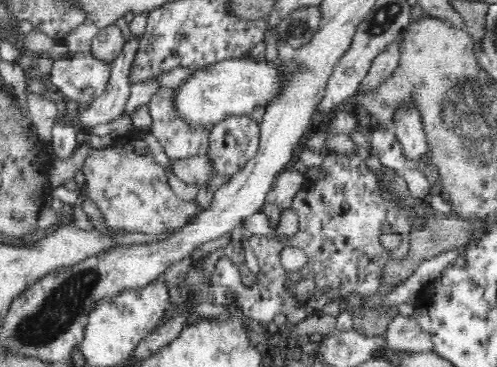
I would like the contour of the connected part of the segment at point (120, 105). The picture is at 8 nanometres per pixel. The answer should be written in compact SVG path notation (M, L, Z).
M130 34L122 50L112 62L110 82L106 90L96 100L82 106L70 106L66 114L58 114L56 122L60 125L75 125L87 130L96 124L106 124L118 118L125 109L125 104L130 96L128 73L134 55L140 46L140 34Z

